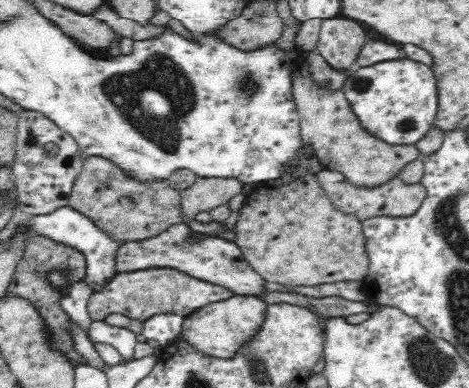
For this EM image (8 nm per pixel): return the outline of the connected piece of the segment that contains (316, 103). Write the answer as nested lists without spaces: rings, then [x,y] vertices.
[[[307,62],[299,70],[295,70],[293,84],[295,84],[295,100],[297,100],[303,140],[315,148],[315,154],[323,170],[341,172],[355,186],[375,188],[397,178],[397,174],[409,162],[421,158],[421,152],[417,146],[391,146],[371,136],[353,114],[343,90],[323,92],[317,88],[317,84],[309,76]]]

